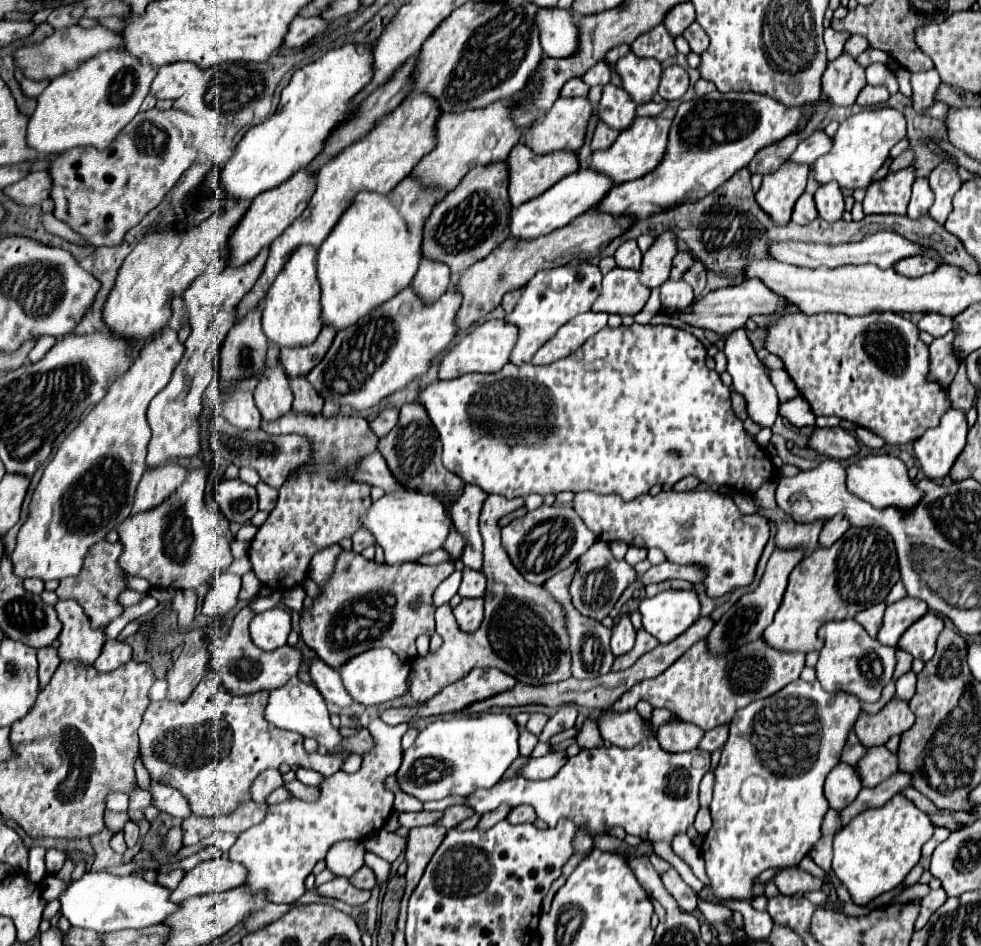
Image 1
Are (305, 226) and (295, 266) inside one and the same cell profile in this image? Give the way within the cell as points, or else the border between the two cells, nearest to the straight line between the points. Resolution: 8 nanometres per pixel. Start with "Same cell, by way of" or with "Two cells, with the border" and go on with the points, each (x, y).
Two cells, with the border (262, 303), (266, 293), (274, 284), (276, 277), (285, 267), (291, 252), (303, 246), (317, 248)

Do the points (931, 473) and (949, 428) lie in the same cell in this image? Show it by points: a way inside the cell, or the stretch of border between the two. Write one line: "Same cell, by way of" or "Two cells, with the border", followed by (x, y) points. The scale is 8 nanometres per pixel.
Same cell, by way of (942, 468)

